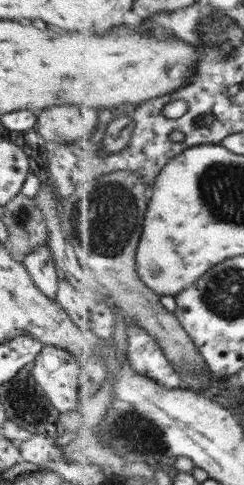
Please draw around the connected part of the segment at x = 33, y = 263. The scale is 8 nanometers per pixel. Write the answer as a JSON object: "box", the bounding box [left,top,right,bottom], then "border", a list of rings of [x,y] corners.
{"box":[21,245,58,300],"border":[[[46,245],[36,246],[34,249],[23,258],[21,264],[25,267],[26,273],[32,278],[32,282],[36,284],[36,288],[44,296],[54,300],[54,294],[56,294],[58,286],[58,273],[53,266],[51,253]]]}

